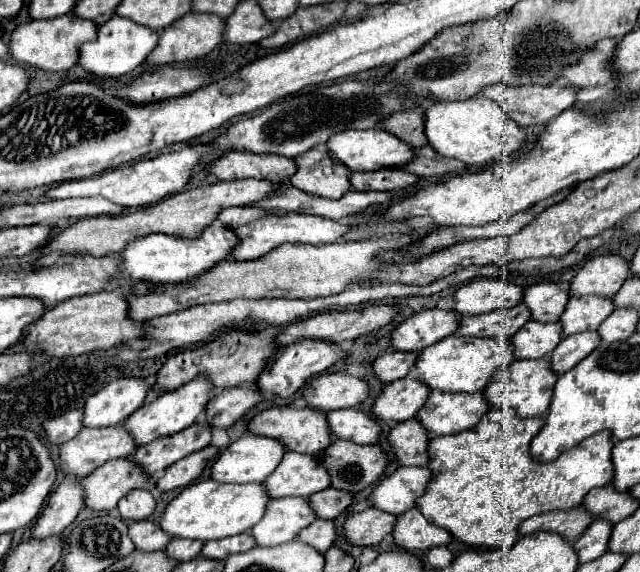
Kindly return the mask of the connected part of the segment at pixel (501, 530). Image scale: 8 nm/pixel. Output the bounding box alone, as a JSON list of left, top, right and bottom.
[417,411,613,549]

